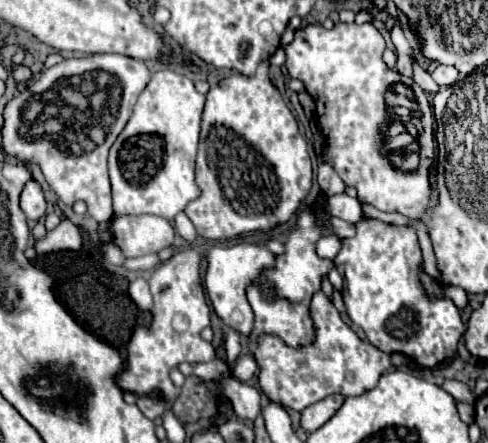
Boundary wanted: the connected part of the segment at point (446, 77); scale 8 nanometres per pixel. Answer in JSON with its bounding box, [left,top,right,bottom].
[432,66,458,86]

